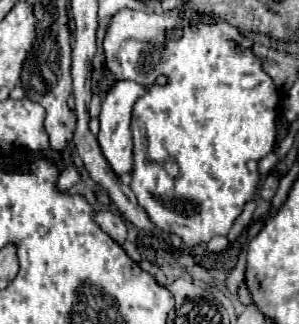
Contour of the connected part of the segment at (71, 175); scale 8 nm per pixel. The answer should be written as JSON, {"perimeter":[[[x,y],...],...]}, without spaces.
{"perimeter":[[[67,166],[65,172],[57,180],[57,190],[59,192],[67,192],[67,188],[71,188],[77,180],[79,180],[79,172],[75,170],[75,166]]]}

